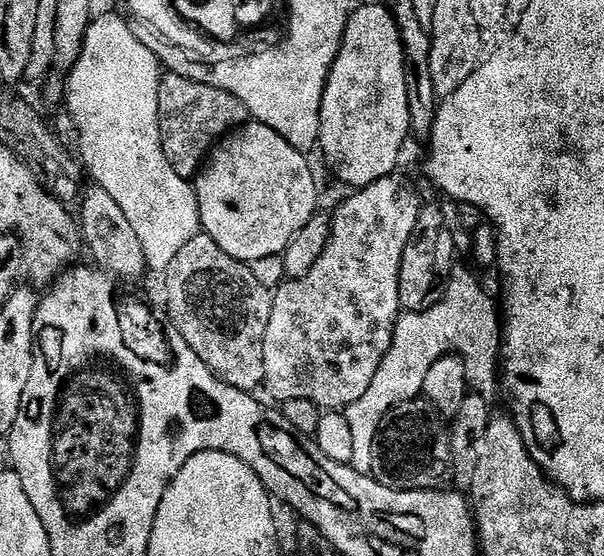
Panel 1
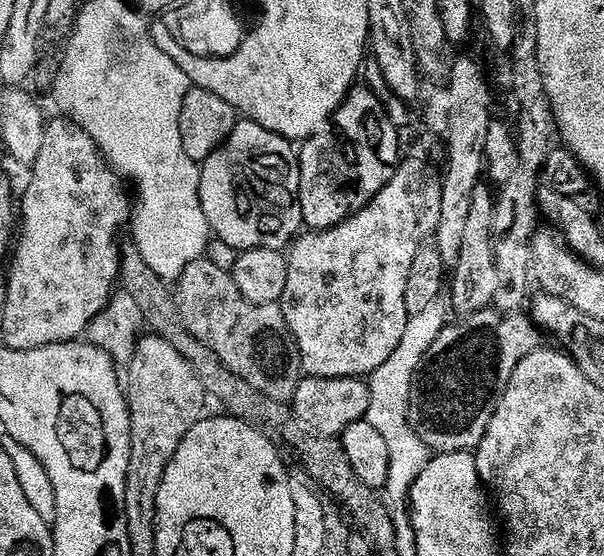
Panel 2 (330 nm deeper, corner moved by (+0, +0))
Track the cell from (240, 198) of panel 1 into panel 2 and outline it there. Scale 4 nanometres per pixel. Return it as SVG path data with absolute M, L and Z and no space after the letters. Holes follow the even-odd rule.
M241 119L229 138L216 152L210 154L200 170L200 201L215 239L228 248L249 250L275 248L284 250L301 235L305 227L305 205L300 205L302 173L300 153L293 141L274 134L252 120Z

